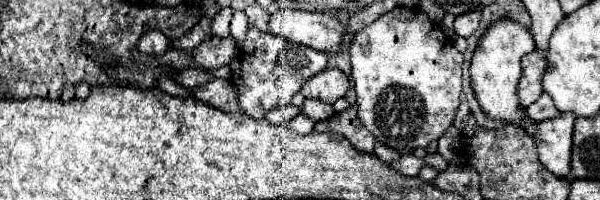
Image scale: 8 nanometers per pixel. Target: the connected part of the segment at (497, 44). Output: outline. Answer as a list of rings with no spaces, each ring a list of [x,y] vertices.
[[[511,18],[495,20],[485,34],[479,38],[473,60],[471,60],[471,86],[481,104],[481,108],[501,120],[517,122],[521,118],[521,104],[517,100],[517,82],[521,76],[521,58],[535,50],[533,34],[523,24],[513,22]]]

